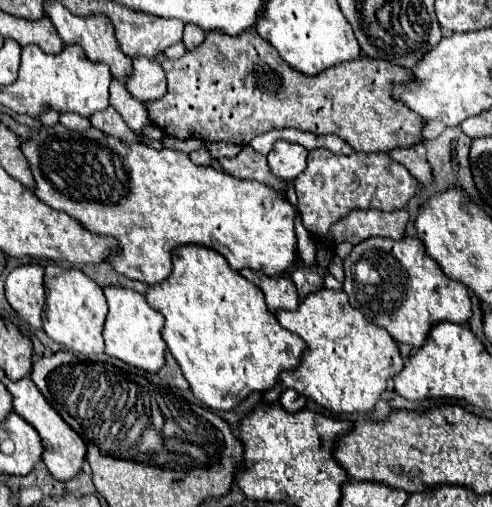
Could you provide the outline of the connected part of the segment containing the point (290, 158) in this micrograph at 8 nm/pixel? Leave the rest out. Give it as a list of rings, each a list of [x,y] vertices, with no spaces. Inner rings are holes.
[[[276,141],[268,153],[268,167],[272,175],[284,181],[294,181],[306,169],[306,155],[308,151],[298,143]]]

